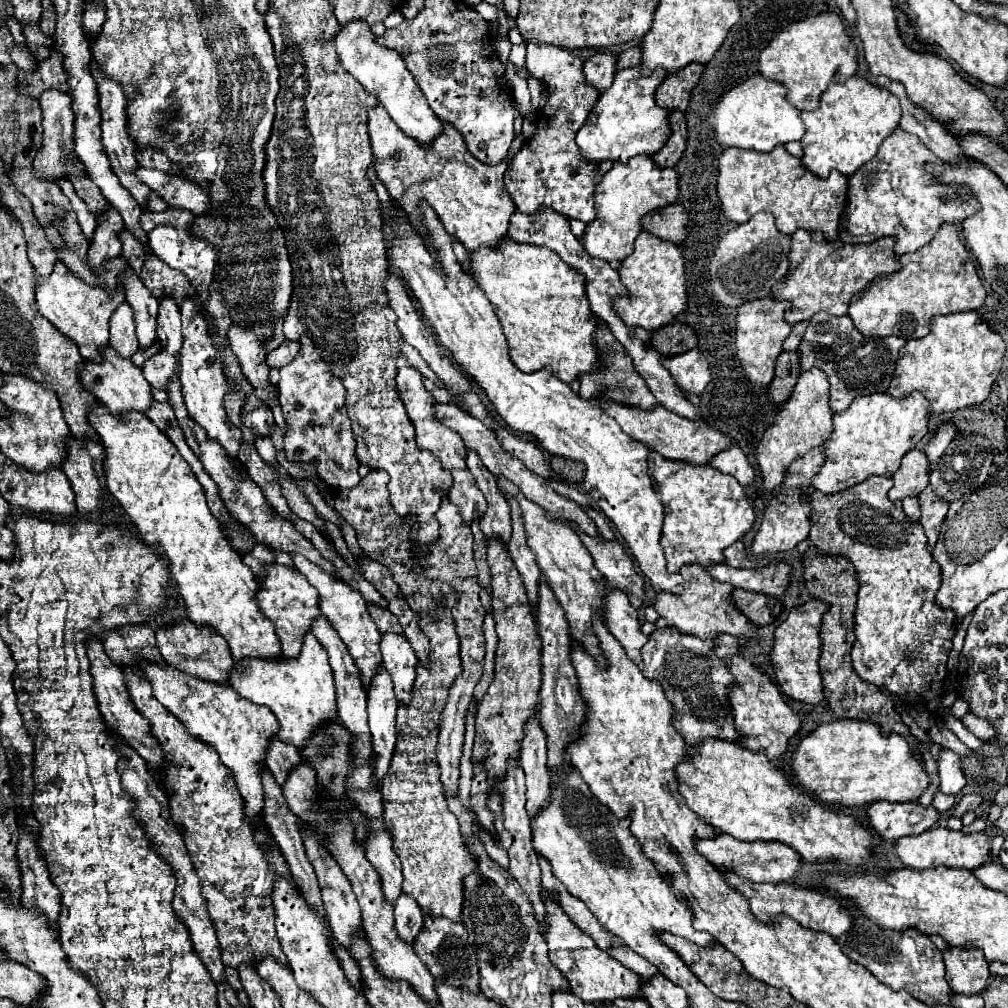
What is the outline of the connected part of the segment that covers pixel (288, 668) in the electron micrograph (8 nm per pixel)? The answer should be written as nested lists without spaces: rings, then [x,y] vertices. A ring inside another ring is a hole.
[[[309,631],[303,637],[303,647],[297,657],[275,657],[275,659],[261,659],[261,657],[243,657],[235,661],[233,669],[229,671],[231,687],[245,699],[269,707],[277,721],[279,721],[279,737],[281,741],[293,743],[299,749],[307,745],[309,735],[313,733],[315,725],[323,725],[323,721],[333,721],[337,717],[337,701],[335,701],[335,683],[333,673],[327,663],[327,651]]]

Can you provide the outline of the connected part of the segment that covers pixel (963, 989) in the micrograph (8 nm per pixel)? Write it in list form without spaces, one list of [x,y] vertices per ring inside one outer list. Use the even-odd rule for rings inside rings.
[[[949,947],[943,951],[943,961],[947,969],[947,983],[955,993],[961,995],[979,995],[983,993],[989,979],[989,963],[983,953],[977,949],[959,949]]]

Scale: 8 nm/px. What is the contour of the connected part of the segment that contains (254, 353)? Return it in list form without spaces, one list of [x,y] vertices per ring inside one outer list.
[[[231,325],[227,329],[227,337],[231,341],[231,349],[247,377],[247,381],[255,387],[255,389],[277,389],[275,385],[271,385],[269,381],[269,371],[271,367],[265,361],[265,349],[263,345],[259,345],[259,341],[255,341],[255,335],[247,329],[239,329],[239,325]]]

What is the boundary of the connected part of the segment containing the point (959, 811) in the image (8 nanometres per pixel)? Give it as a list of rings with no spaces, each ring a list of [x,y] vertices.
[[[969,793],[969,795],[963,795],[961,801],[953,807],[953,817],[963,817],[967,811],[975,811],[981,803],[981,797],[977,793]]]

